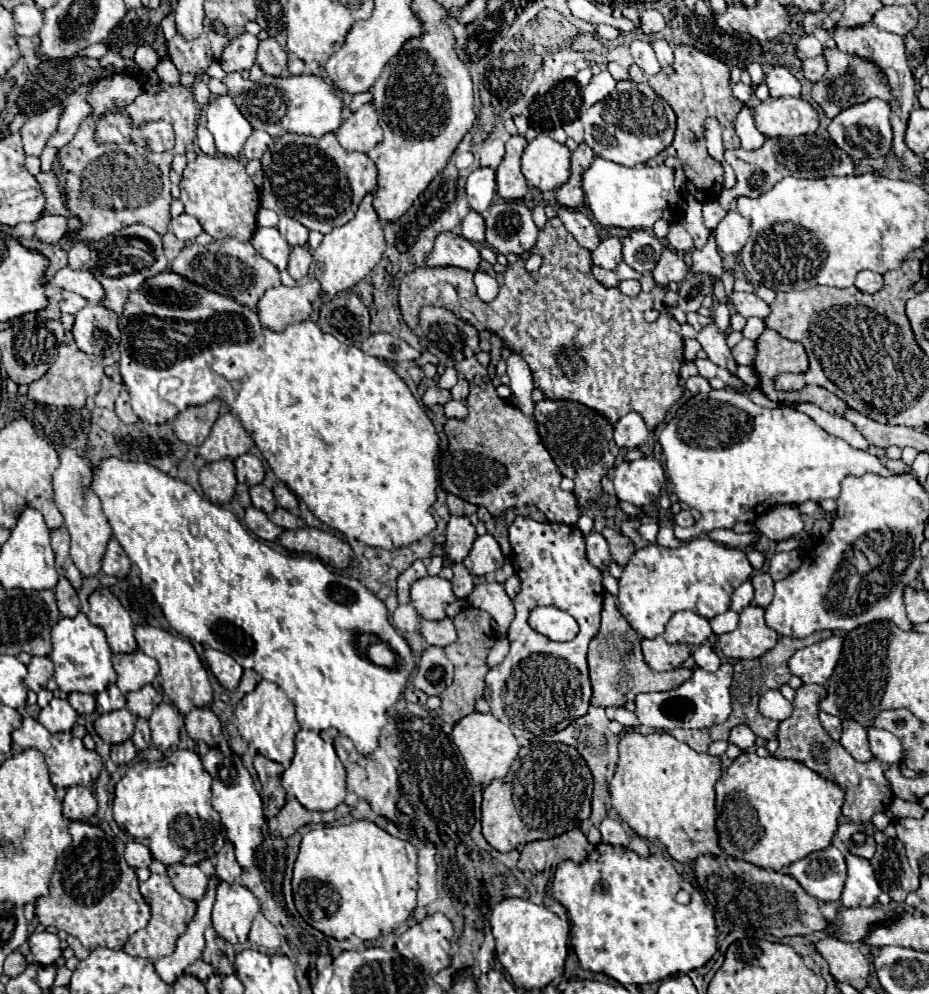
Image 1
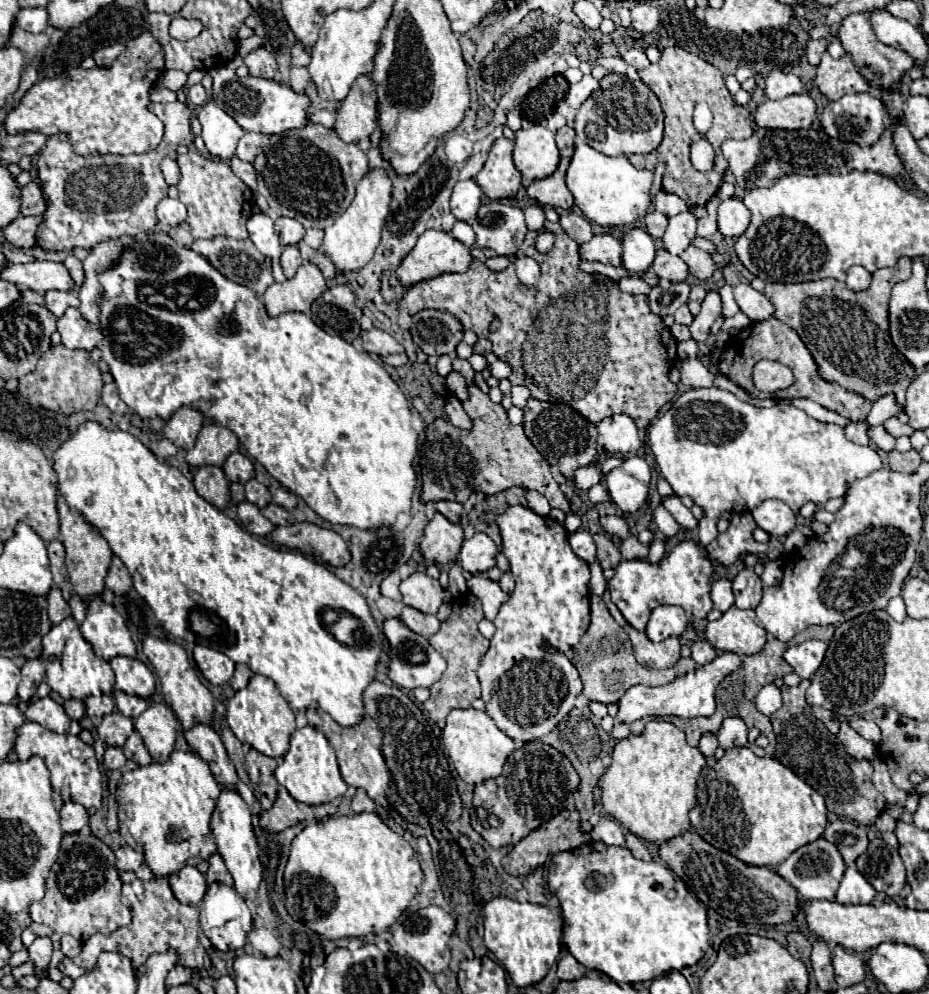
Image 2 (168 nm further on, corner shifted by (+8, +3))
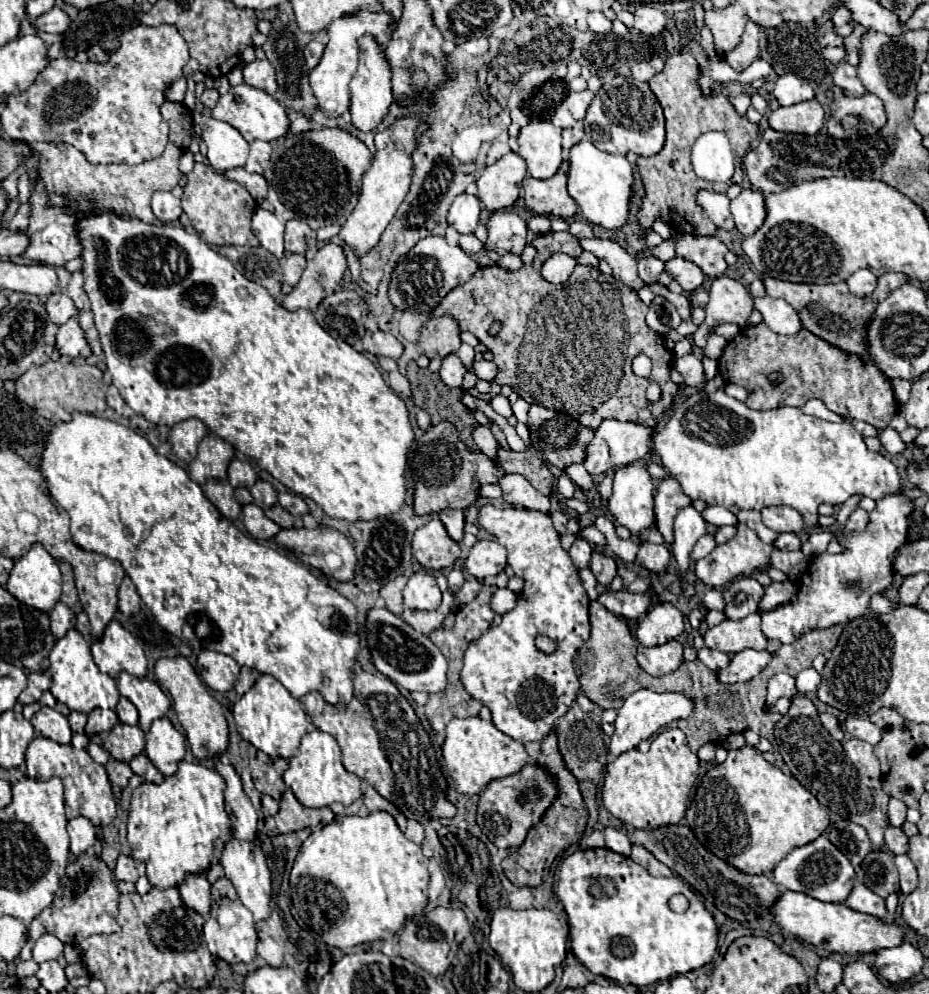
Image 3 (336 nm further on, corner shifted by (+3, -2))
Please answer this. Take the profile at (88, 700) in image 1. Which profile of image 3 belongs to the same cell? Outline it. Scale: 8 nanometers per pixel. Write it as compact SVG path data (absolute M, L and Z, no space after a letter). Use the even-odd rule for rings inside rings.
M71 712L69 724L71 724L73 732L83 732L83 728L87 724L87 714L83 714L83 712Z

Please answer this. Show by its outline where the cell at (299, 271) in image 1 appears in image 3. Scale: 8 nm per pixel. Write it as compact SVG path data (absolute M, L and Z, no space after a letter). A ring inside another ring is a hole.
M287 254L287 258L283 260L283 276L289 286L295 286L299 282L303 270L305 270L305 256L303 254Z

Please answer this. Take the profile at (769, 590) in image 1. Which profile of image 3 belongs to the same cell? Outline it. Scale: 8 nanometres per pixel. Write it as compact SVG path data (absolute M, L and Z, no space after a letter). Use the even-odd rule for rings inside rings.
M739 578L723 590L727 620L741 620L753 612L759 612L759 600L763 598L763 586L755 578Z

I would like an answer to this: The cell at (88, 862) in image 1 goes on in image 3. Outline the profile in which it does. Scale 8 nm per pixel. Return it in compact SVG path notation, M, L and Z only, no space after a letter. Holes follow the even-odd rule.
M81 854L71 858L65 876L61 878L61 888L53 898L53 904L45 908L39 918L49 934L57 936L65 944L77 944L79 940L93 934L111 934L119 930L119 924L115 920L119 912L117 902L119 890L113 880L113 872L101 858L93 854Z

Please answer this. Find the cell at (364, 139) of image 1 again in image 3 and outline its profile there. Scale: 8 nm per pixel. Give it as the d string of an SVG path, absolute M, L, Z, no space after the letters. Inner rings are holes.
M361 36L359 40L359 68L351 80L351 120L353 124L363 130L375 130L385 114L389 112L389 106L393 102L391 94L391 66L385 58L385 48L373 38L373 36Z

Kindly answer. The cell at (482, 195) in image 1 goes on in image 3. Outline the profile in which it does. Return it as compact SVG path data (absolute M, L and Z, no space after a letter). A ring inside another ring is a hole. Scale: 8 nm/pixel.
M459 194L449 208L447 222L459 234L473 234L475 228L479 226L479 212L481 212L481 202L477 196Z

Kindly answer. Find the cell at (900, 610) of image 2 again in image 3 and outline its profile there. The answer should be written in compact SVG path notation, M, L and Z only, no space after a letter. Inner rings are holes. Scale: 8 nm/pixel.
M877 594L877 596L873 596L873 600L871 600L871 608L873 608L873 612L889 612L889 610L895 608L895 604L893 604L889 598Z

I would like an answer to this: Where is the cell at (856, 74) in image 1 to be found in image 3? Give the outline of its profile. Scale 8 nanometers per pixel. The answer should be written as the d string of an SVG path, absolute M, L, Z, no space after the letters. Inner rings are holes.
M841 62L841 64L837 66L837 70L835 70L835 74L833 74L833 82L835 82L837 86L841 86L843 90L847 90L847 92L851 92L851 94L857 94L857 96L861 96L861 94L867 92L865 86L861 84L859 76L857 76L857 68L851 66L851 64L847 64L847 62Z

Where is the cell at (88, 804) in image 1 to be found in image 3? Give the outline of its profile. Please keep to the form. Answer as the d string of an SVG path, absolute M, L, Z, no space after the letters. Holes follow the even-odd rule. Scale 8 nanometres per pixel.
M83 816L67 822L67 832L71 838L71 854L79 856L87 852L97 842L97 828Z

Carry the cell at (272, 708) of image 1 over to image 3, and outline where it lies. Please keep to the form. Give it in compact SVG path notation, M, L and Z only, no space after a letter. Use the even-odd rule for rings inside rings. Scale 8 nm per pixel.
M263 674L249 692L243 694L233 706L233 716L239 734L251 742L257 750L269 754L271 758L291 758L299 752L301 736L307 732L307 714L303 704L291 696L291 692L273 676Z

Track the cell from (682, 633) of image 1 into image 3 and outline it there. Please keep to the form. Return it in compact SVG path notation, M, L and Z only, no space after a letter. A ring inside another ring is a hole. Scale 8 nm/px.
M669 602L653 606L637 622L637 642L641 646L657 646L677 638L683 632L683 614Z

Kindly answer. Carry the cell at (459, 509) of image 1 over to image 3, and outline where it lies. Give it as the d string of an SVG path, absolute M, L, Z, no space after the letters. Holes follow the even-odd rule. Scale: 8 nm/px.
M441 510L439 518L449 534L451 540L455 540L457 544L461 544L463 540L463 526L465 526L465 516L461 510Z

